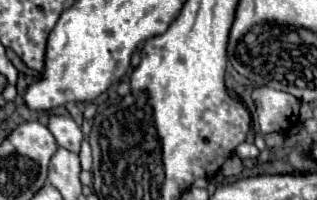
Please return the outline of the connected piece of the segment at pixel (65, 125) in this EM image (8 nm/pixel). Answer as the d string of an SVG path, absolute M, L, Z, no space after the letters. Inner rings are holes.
M50 115L48 119L48 129L50 133L54 135L56 143L60 147L66 147L74 153L80 151L80 143L84 139L80 127L70 119L70 117L64 117L64 115Z

